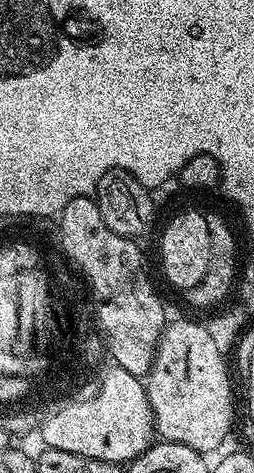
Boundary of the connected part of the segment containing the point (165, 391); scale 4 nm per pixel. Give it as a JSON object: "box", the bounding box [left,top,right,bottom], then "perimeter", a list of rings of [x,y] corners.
{"box":[145,320,235,454],"perimeter":[[[175,320],[163,329],[159,345],[155,347],[155,361],[145,377],[147,401],[155,419],[155,431],[164,441],[184,444],[193,450],[210,454],[223,444],[223,439],[231,432],[231,419],[235,416],[235,404],[231,401],[231,376],[229,364],[220,364],[220,354],[215,346],[219,342],[209,329],[195,320]]]}

